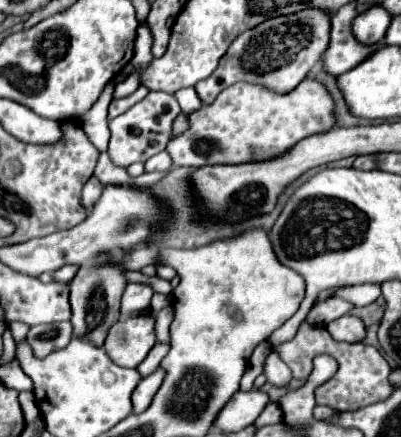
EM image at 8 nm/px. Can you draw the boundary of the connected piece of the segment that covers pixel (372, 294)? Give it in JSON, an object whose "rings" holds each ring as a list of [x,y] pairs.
{"rings":[[[380,284],[348,286],[348,288],[340,290],[340,292],[336,292],[336,296],[352,302],[354,306],[368,306],[368,304],[372,304],[380,296]]]}

